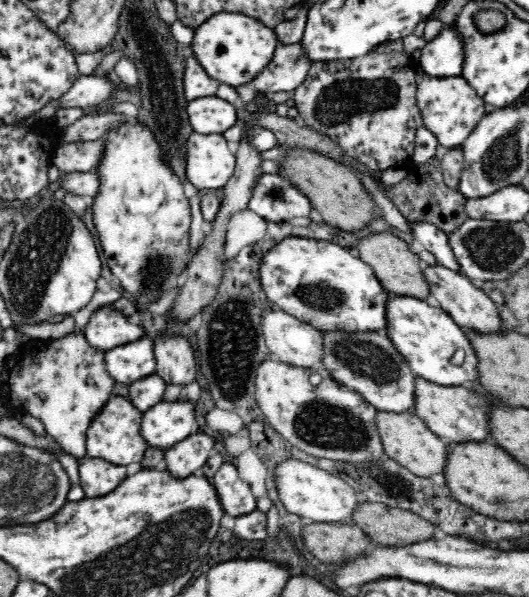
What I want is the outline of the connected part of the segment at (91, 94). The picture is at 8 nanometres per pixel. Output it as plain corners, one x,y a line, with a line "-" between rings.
80,75
73,86
59,98
60,108
87,108
102,104
115,90
115,84
109,77

